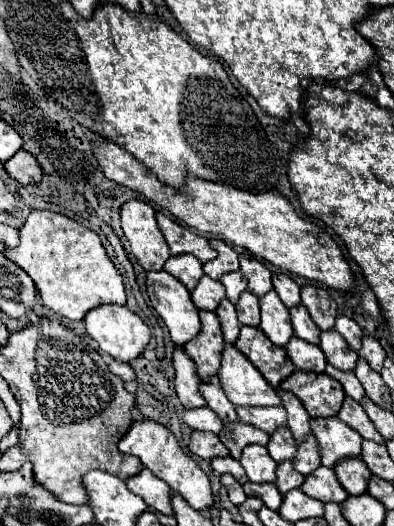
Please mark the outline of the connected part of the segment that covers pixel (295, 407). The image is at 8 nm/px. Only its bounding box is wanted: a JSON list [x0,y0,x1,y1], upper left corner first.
[276,388,310,440]

